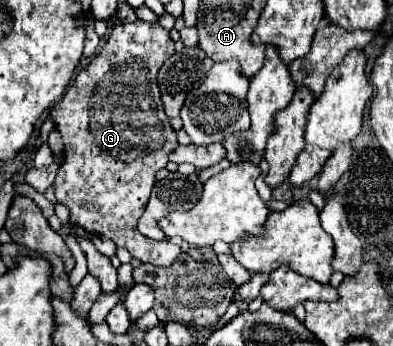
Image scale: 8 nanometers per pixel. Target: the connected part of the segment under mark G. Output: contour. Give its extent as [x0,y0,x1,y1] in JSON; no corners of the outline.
[50,20,180,266]

